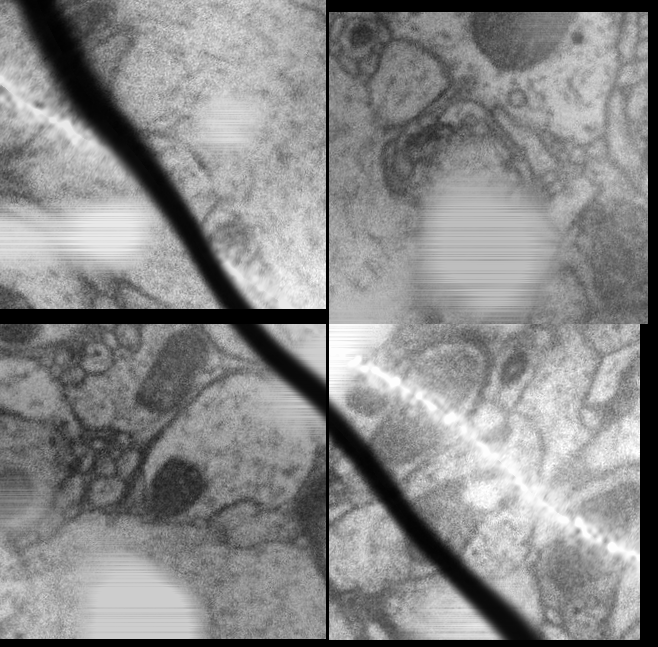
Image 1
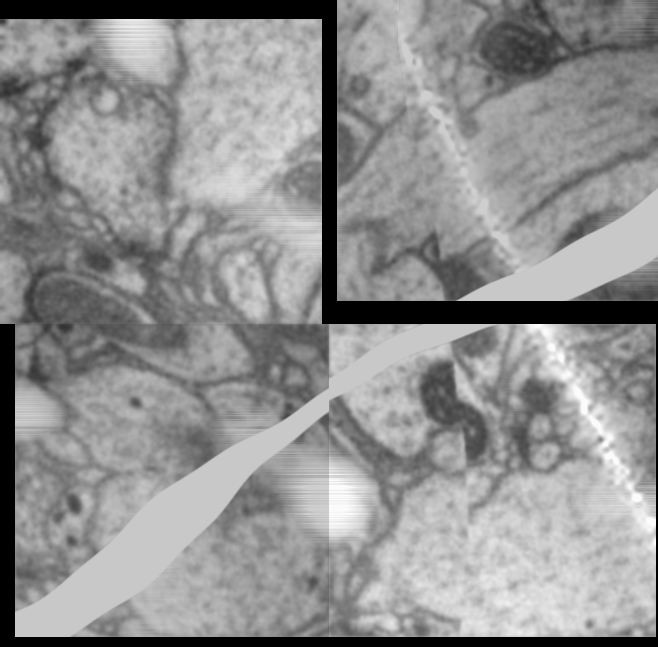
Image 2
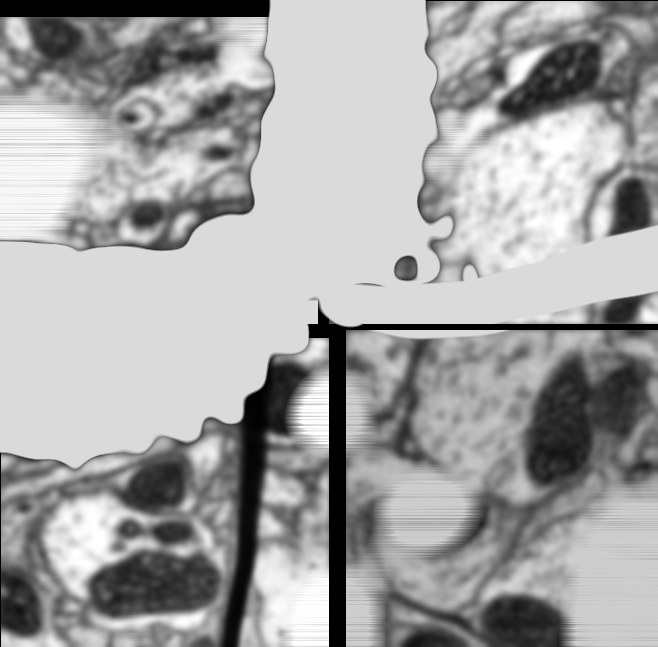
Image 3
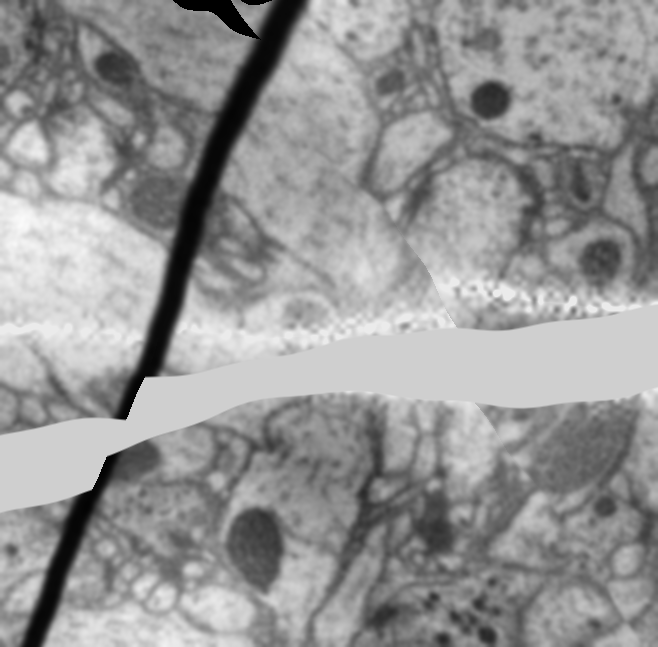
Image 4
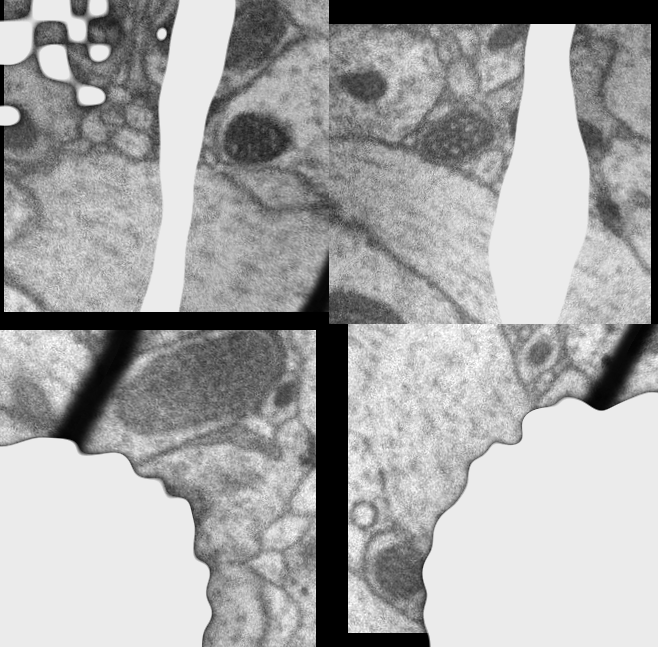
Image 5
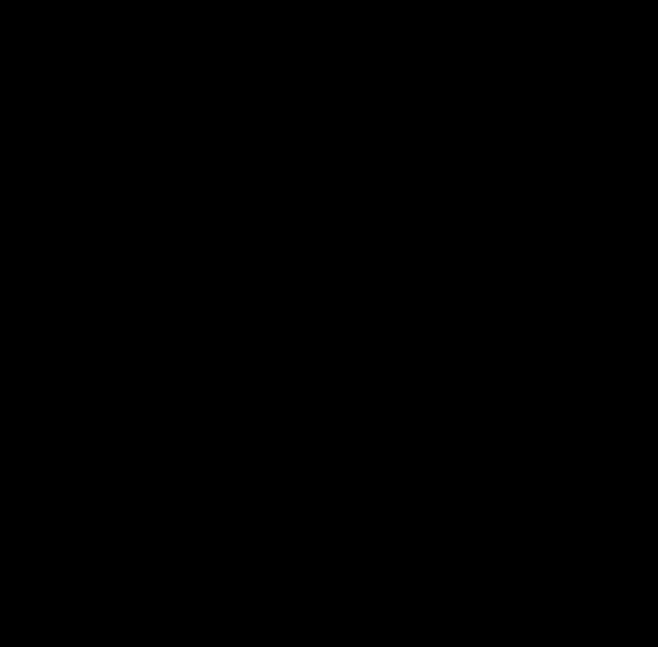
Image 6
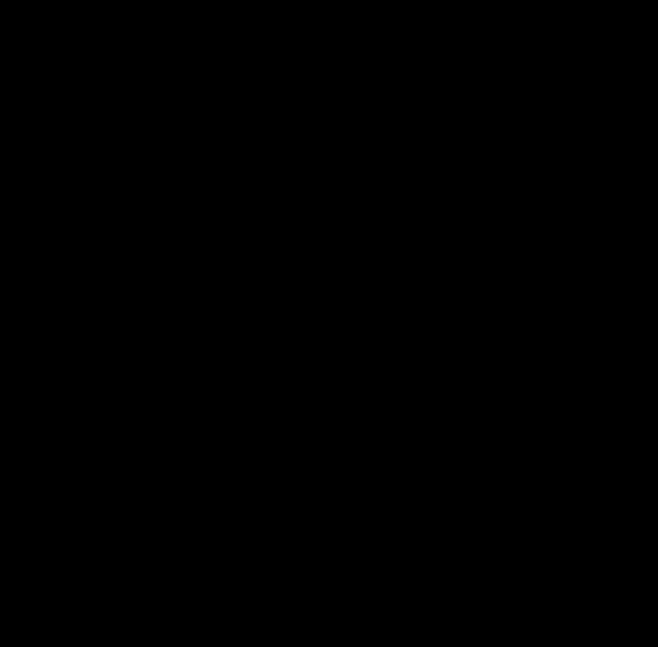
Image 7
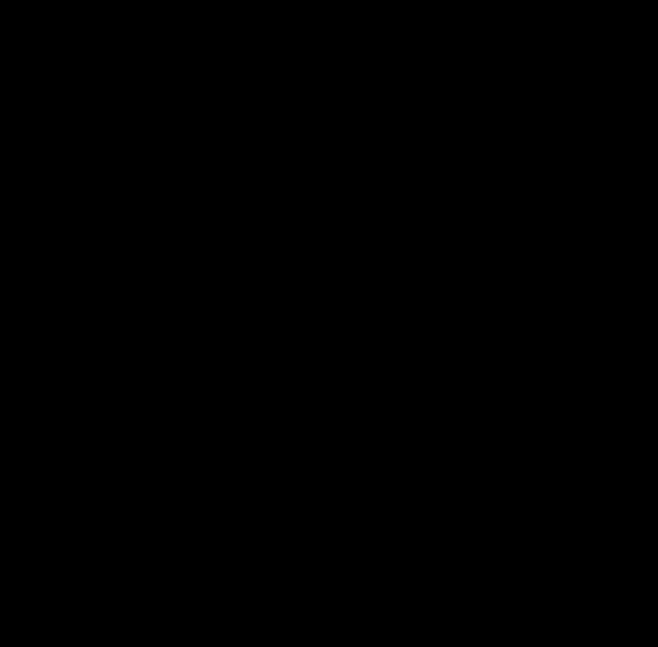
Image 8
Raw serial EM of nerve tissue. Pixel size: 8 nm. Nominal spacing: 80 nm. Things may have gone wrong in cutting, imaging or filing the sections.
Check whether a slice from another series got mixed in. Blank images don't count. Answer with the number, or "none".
3

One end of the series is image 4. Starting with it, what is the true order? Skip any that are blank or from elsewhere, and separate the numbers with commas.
4, 2, 5, 1

